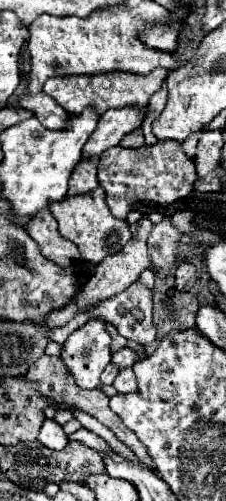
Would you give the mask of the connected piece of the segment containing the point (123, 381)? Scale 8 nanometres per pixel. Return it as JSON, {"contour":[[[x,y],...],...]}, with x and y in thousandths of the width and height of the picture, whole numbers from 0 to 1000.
{"contour":[[[540,737],[496,768],[513,772],[522,784],[549,784],[549,788],[611,780],[611,764],[602,764],[602,752],[593,752],[584,737]]]}

